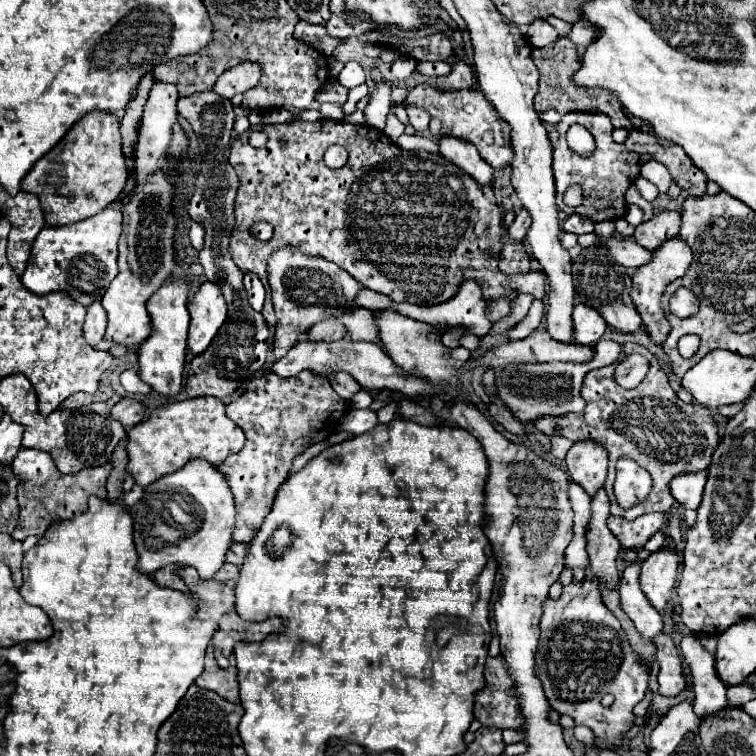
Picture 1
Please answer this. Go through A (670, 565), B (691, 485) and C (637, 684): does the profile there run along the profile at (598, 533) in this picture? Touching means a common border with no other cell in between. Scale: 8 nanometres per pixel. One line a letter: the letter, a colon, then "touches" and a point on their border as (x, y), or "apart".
A: apart
B: apart
C: touches (596, 584)

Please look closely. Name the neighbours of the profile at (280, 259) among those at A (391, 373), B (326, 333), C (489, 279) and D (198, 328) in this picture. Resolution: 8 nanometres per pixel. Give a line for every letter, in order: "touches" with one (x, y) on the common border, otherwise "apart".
A: touches (364, 340)
B: touches (327, 320)
C: touches (312, 256)
D: apart

